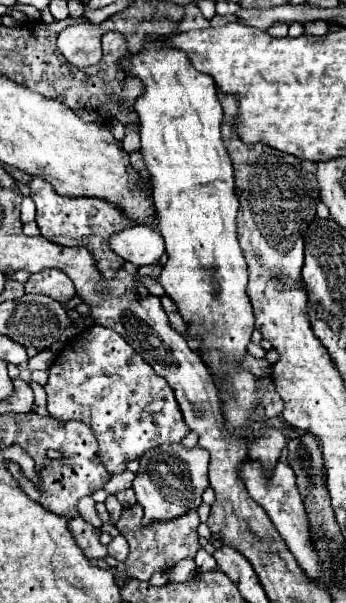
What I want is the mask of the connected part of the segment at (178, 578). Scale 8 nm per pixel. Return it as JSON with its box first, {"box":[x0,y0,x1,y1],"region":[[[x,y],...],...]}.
{"box":[168,559,196,583],"region":[[[182,559],[168,571],[168,581],[170,583],[184,583],[184,581],[190,581],[190,577],[194,577],[194,573],[196,573],[194,559]]]}

